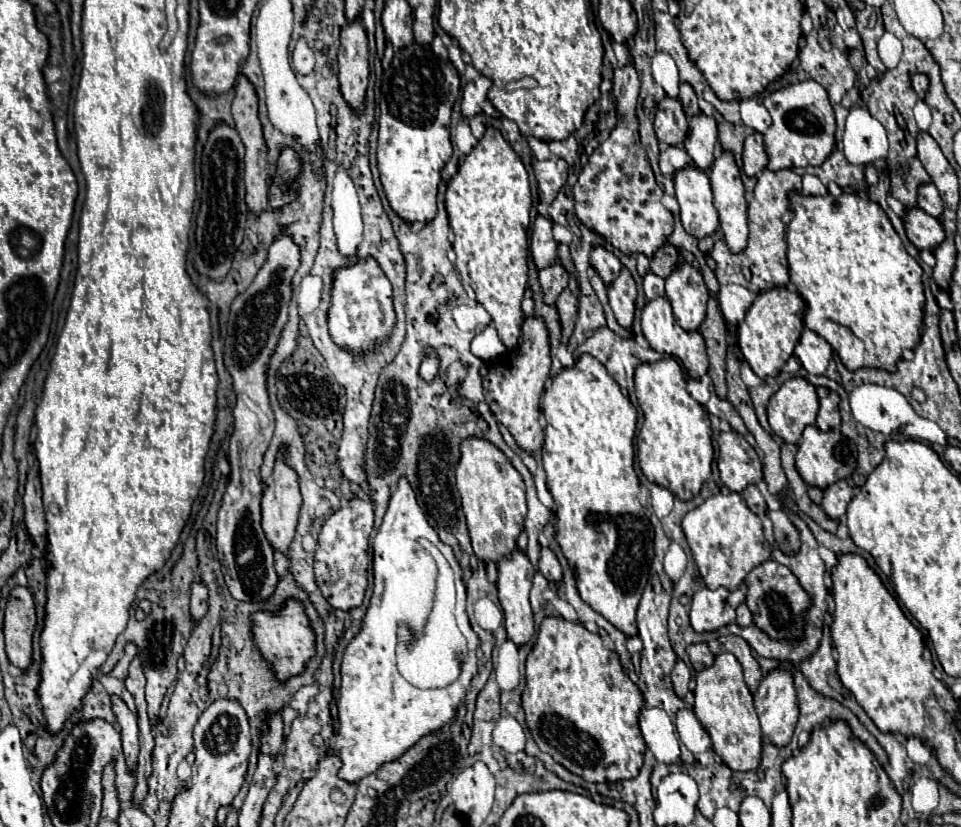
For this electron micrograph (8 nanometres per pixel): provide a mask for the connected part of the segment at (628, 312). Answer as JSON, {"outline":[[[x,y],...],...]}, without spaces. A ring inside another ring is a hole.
{"outline":[[[622,268],[620,276],[612,286],[608,286],[610,308],[618,320],[618,324],[626,330],[632,328],[634,322],[634,302],[636,302],[636,284],[626,268]]]}

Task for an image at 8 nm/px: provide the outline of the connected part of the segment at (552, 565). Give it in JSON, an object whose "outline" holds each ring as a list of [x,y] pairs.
{"outline":[[[542,548],[540,574],[542,574],[548,582],[552,582],[552,584],[556,584],[556,586],[562,584],[562,568],[560,568],[560,562],[558,562],[558,558],[554,556],[554,552],[552,552],[550,548]]]}

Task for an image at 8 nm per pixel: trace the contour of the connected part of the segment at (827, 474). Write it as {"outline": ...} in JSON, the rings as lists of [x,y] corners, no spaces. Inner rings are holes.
{"outline":[[[806,426],[806,430],[802,432],[802,440],[798,444],[796,470],[808,486],[826,490],[830,484],[838,480],[848,480],[852,472],[856,470],[856,466],[858,466],[856,464],[856,444],[852,440],[844,438],[844,434],[836,430],[822,432],[822,430],[816,430],[816,426]]]}

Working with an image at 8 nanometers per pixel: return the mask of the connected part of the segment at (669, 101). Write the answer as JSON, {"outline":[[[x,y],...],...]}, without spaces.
{"outline":[[[666,96],[658,104],[654,116],[654,130],[660,142],[668,146],[682,146],[688,134],[688,118],[678,100]]]}

